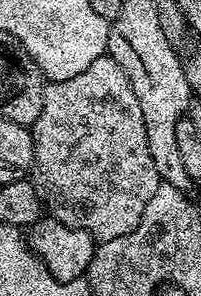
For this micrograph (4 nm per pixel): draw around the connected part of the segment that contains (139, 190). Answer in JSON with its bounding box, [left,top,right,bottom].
[31,57,163,243]

